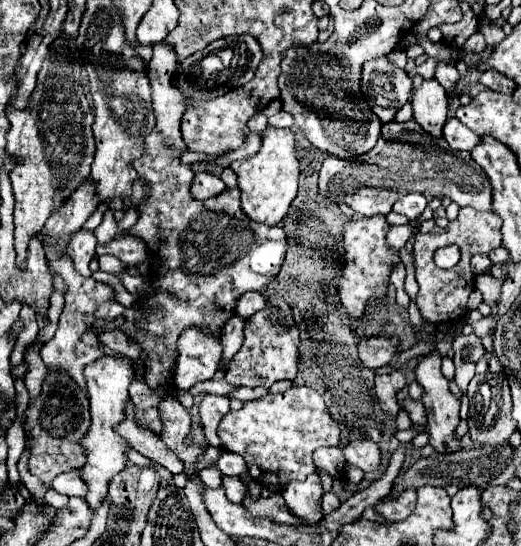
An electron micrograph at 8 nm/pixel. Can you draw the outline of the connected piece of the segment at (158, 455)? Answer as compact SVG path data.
M129 402L127 406L127 418L125 422L121 422L121 426L117 426L117 432L145 458L157 462L159 466L167 468L171 474L181 474L185 472L185 466L181 460L177 460L177 456L163 444L163 440L153 434L151 430L141 430L141 426L137 426L137 420L133 418L133 404Z

